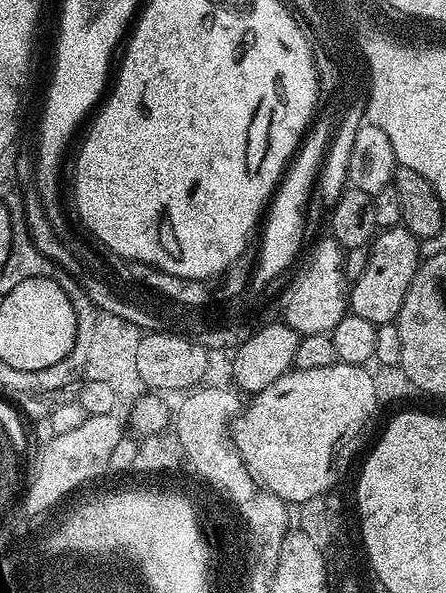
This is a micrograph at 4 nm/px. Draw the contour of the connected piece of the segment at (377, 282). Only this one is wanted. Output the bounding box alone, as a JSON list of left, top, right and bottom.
[349,224,421,327]

